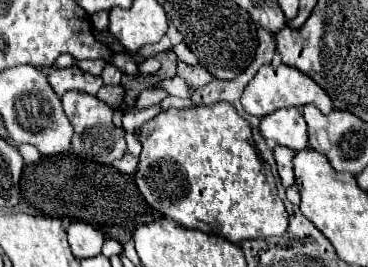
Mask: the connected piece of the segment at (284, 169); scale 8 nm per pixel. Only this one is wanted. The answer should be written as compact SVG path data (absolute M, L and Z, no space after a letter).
M277 146L273 152L275 152L275 160L277 160L277 170L279 170L279 176L281 176L281 184L287 190L295 182L295 176L293 176L293 154L295 152L287 150L283 146Z

